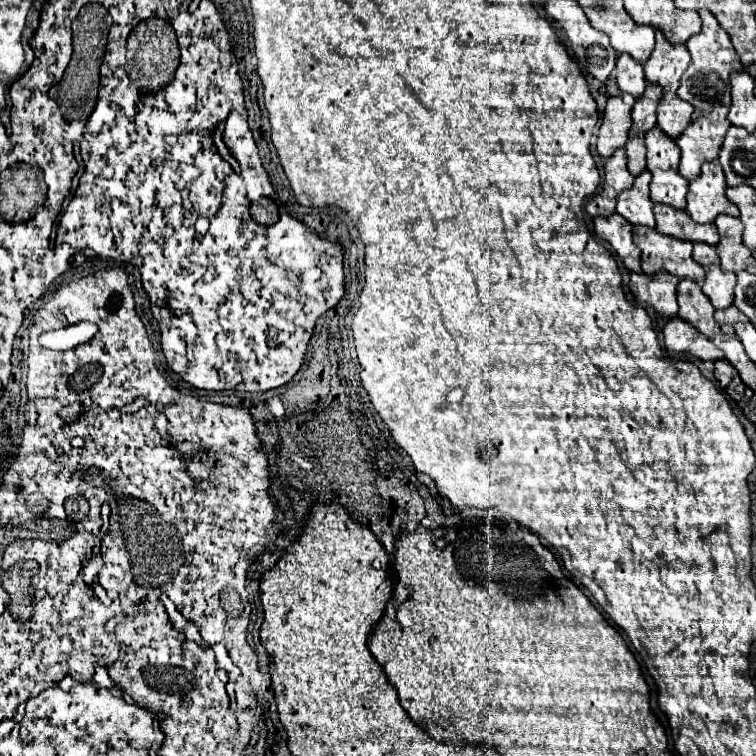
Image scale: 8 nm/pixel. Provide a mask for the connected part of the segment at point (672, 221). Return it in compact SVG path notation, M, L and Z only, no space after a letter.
M655 206L655 230L665 236L673 236L679 240L689 242L705 242L709 246L715 246L719 242L719 234L715 224L697 224L689 218L685 210L673 210L669 206Z

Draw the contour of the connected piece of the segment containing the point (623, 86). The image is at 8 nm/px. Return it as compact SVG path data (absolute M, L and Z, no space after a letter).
M619 54L617 68L615 68L615 78L617 78L619 90L631 94L633 98L641 98L641 94L647 86L643 66L637 60L633 60L629 54Z

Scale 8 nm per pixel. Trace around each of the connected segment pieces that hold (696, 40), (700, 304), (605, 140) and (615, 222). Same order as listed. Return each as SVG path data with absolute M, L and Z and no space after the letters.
M699 10L703 28L699 34L689 38L685 44L689 54L691 54L691 66L681 78L681 86L677 90L677 96L691 106L695 106L701 112L709 112L713 106L729 106L731 104L731 84L729 84L729 74L743 70L743 64L739 62L739 56L731 44L729 34L719 26L715 16L709 10Z
M681 280L677 286L677 300L679 300L679 318L695 326L703 336L713 340L719 332L723 334L735 334L731 326L719 326L713 318L713 306L709 298L701 292L701 286L697 282Z
M611 96L607 100L603 124L597 138L597 152L603 158L613 156L617 148L623 148L627 142L627 130L631 128L631 108L619 98Z
M613 214L609 218L595 218L593 222L595 222L595 234L613 246L617 256L631 272L641 274L641 252L631 240L629 222L625 222L619 214Z

